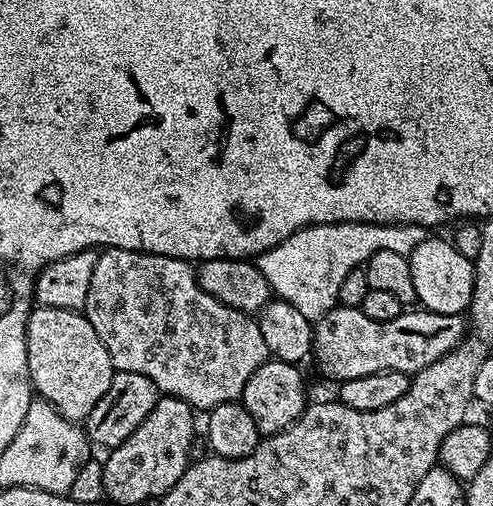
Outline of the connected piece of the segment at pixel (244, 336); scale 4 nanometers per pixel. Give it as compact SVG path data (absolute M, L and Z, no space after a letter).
M121 247L101 250L96 257L94 274L90 277L90 293L86 293L82 313L90 321L90 325L94 325L94 333L98 333L98 337L102 337L102 345L106 345L106 353L110 353L110 361L116 371L142 373L146 377L150 377L150 381L154 381L157 392L186 401L193 409L200 410L201 407L201 412L204 413L223 403L237 402L243 396L246 381L250 381L252 374L270 358L259 322L253 316L230 309L226 305L222 305L222 301L210 297L210 293L206 293L198 285L196 267L189 260L176 259L172 255L149 255L142 251L127 251Z

